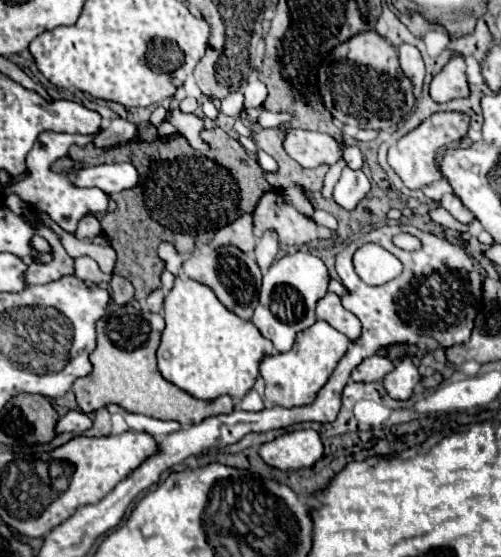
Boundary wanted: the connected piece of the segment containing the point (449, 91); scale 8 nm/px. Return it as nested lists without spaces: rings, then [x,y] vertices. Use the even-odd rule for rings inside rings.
[[[455,56],[431,82],[429,94],[435,102],[449,102],[469,96],[469,84],[465,76],[465,60]]]

